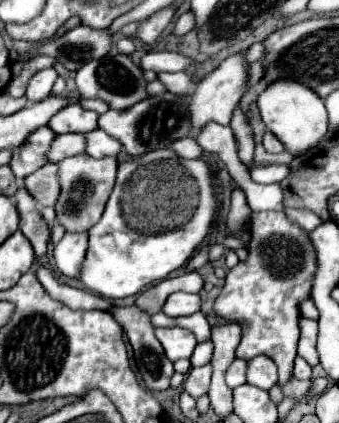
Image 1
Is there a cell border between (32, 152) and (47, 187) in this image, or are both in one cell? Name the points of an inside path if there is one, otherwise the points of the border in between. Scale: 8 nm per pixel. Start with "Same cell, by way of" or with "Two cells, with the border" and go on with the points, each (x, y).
Two cells, with the border (20, 183), (29, 174), (32, 174), (48, 162)

